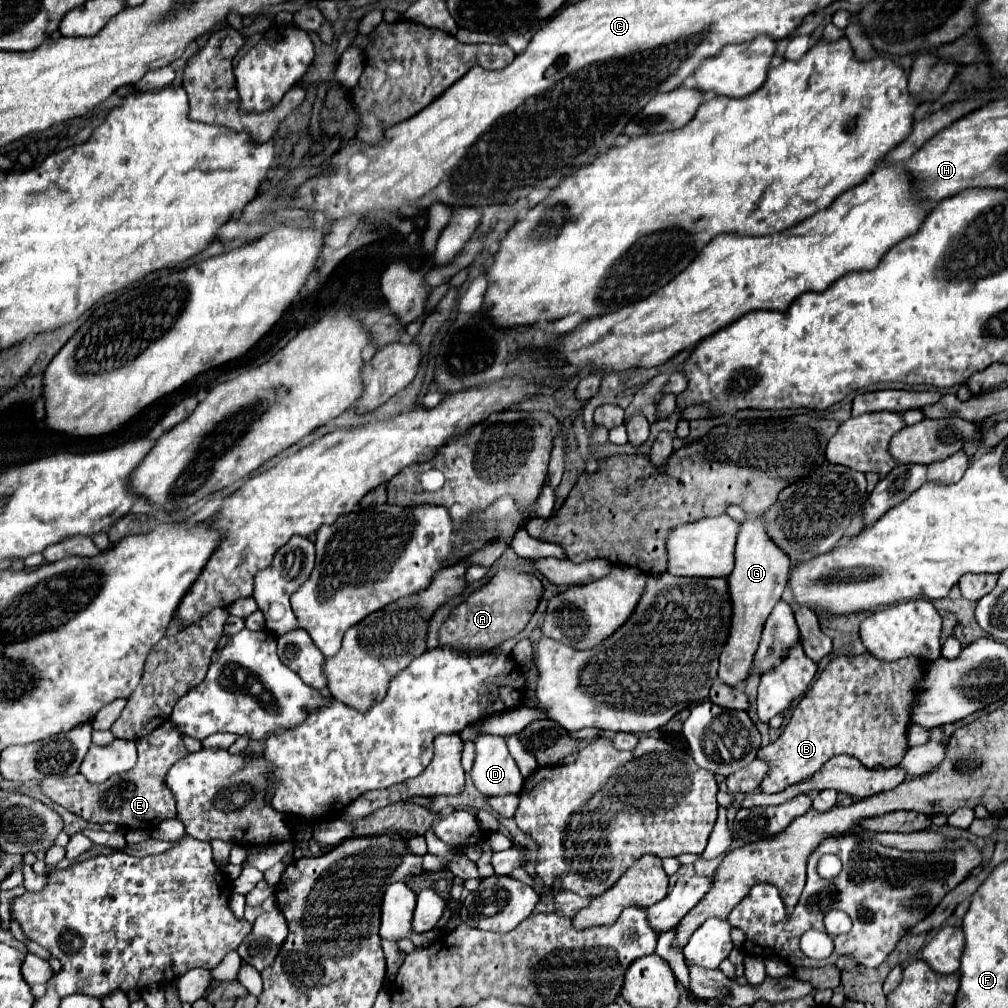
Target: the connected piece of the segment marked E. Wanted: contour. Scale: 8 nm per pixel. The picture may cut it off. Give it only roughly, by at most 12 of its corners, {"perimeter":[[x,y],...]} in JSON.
{"perimeter":[[165,721],[137,765],[89,783],[45,777],[41,793],[93,823],[151,831],[175,817],[165,773],[189,755]]}

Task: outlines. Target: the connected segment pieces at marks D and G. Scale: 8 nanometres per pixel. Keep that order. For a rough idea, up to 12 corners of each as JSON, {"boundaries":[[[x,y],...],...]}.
{"boundaries":[[[481,735],[471,777],[485,797],[521,793],[503,737]],[[761,515],[741,525],[719,679],[745,681],[791,561]]]}

